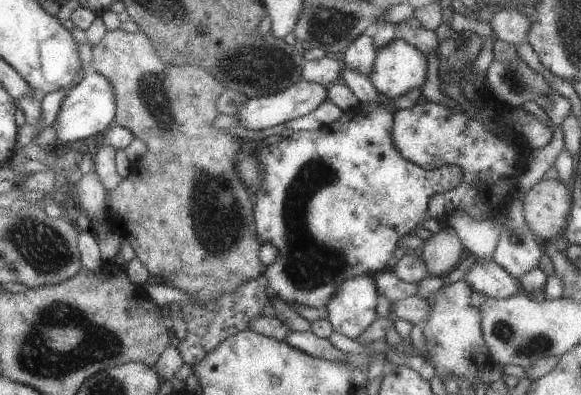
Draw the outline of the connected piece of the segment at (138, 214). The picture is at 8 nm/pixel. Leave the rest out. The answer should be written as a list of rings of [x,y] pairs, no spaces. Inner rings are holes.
[[[118,27],[113,30],[105,30],[102,37],[100,37],[100,41],[91,47],[92,69],[109,81],[115,97],[115,114],[111,120],[112,125],[130,130],[133,138],[137,137],[140,139],[146,147],[142,157],[136,160],[134,169],[129,169],[129,176],[122,179],[116,187],[106,192],[105,209],[109,218],[108,227],[110,231],[118,233],[121,239],[128,241],[134,251],[135,259],[138,259],[146,267],[149,275],[161,277],[162,283],[165,285],[170,285],[186,293],[191,292],[192,299],[197,304],[203,304],[208,300],[210,302],[216,300],[219,295],[233,292],[239,285],[247,281],[257,280],[265,268],[257,256],[258,248],[262,243],[258,241],[253,226],[251,216],[252,199],[245,185],[238,179],[235,172],[235,155],[240,151],[244,141],[212,125],[212,122],[215,122],[216,116],[219,114],[215,106],[216,98],[226,90],[223,85],[218,83],[208,71],[204,71],[200,67],[190,67],[190,65],[174,63],[170,59],[162,59],[151,43],[151,37],[142,33],[142,31],[130,33],[120,30]]]

